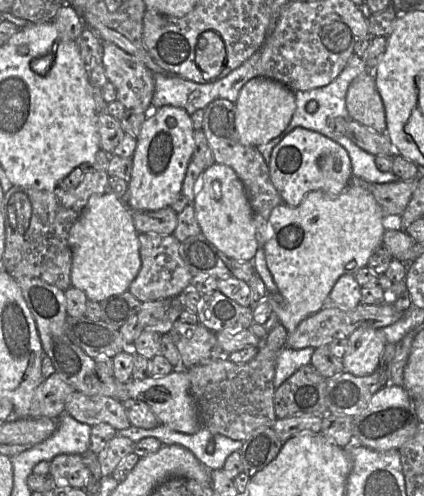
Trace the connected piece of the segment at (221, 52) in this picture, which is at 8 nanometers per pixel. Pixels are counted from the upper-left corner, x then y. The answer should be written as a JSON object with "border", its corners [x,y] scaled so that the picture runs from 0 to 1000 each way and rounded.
{"border":[[[509,63],[479,65],[460,99],[465,133],[495,153],[509,153],[521,145],[531,117],[533,95],[521,73]]]}

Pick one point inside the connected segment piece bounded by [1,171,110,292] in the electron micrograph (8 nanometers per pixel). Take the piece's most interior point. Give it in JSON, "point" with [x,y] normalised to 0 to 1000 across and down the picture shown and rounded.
{"point":[87,450]}

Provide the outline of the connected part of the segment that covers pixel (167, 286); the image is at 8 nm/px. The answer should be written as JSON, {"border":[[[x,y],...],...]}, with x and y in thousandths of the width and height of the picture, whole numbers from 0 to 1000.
{"border":[[[328,472],[333,540],[311,567],[304,587],[337,609],[415,599],[450,581],[453,554],[425,514],[427,488],[406,472]]]}

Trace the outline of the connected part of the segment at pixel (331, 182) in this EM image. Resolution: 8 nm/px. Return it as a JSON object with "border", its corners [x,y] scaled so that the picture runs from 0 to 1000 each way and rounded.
{"border":[[[700,256],[644,300],[634,347],[667,409],[703,417],[731,387],[762,385],[778,397],[800,395],[828,373],[830,331],[821,306],[800,288],[743,264]]]}

